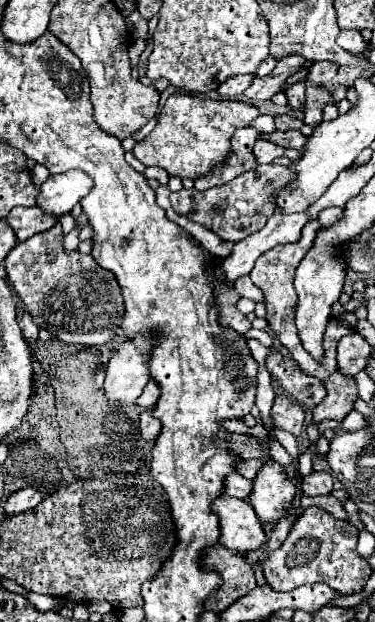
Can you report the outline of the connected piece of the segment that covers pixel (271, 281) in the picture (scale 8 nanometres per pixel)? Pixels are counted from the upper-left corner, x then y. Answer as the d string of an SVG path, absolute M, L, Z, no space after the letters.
M311 221L303 227L303 233L301 233L301 239L295 241L295 243L289 243L289 245L279 245L279 247L273 247L271 251L263 253L253 271L249 273L251 275L251 281L263 291L265 295L265 305L267 305L267 321L271 325L271 329L275 331L275 335L279 337L279 341L289 349L291 357L299 363L301 371L303 373L309 373L321 381L325 381L335 369L337 369L337 343L341 341L341 337L349 335L353 329L341 325L337 319L331 319L328 321L325 330L325 339L323 339L323 347L325 347L325 359L323 363L317 363L315 359L309 357L309 353L301 347L301 341L297 337L297 327L295 327L295 287L293 287L293 281L295 281L295 269L297 265L301 263L301 259L307 255L307 251L311 249L313 241L315 241L315 235L317 235L317 221Z

